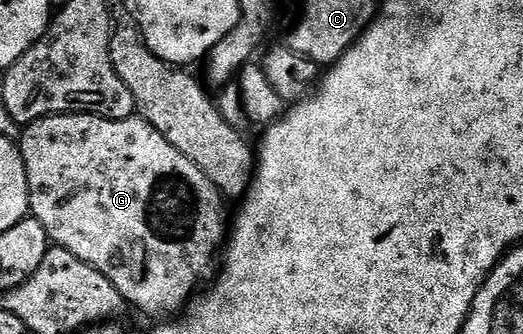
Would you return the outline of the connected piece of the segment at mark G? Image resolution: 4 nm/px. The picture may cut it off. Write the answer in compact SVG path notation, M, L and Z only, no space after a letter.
M64 112L62 114L52 114L26 125L26 127L22 129L17 143L19 146L19 153L23 155L23 161L25 162L25 174L27 175L27 185L29 186L29 202L31 203L29 212L35 221L37 221L37 223L45 230L48 241L56 248L69 250L69 254L73 254L77 258L81 258L81 262L93 266L93 270L101 270L101 274L105 274L105 278L109 278L109 282L113 282L113 286L117 286L120 297L122 297L130 307L132 304L137 311L144 312L147 316L159 316L155 318L171 318L176 314L182 313L192 297L200 291L201 285L199 285L199 283L201 283L207 275L209 275L208 277L212 275L211 259L213 259L214 256L216 259L216 257L220 255L221 245L225 240L225 220L223 224L223 203L225 203L225 200L221 193L215 189L213 182L209 182L205 178L205 174L201 174L201 170L197 170L197 166L193 166L193 162L189 162L189 158L185 158L185 154L181 154L181 150L177 150L177 146L169 146L169 142L165 142L165 138L161 138L161 134L157 134L157 130L153 130L153 126L149 126L149 122L145 122L138 114L125 118L124 120L106 120L100 116L90 116L88 112Z

